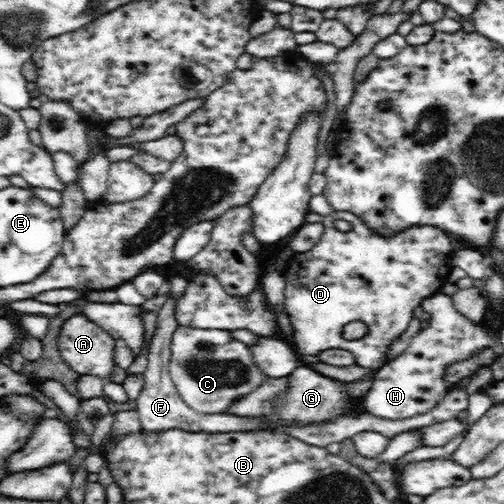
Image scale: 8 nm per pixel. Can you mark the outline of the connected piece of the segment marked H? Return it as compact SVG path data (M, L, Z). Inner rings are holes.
M438 292L436 295L425 297L420 306L430 313L428 327L415 334L407 349L388 361L386 366L374 374L372 390L362 400L366 412L386 420L404 420L410 416L420 416L430 412L446 394L451 386L446 383L444 374L446 368L454 362L466 360L486 346L499 349L497 341L500 329L488 328L482 323L472 323L458 313L454 308L452 297Z

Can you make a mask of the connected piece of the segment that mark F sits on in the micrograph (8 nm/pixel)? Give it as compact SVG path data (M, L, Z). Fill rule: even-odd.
M173 297L168 298L159 310L156 329L151 338L148 353L148 364L142 376L144 386L136 401L136 410L140 417L141 428L148 431L161 432L164 429L180 428L192 432L228 432L228 430L262 430L265 420L254 420L254 418L238 418L233 414L204 415L194 411L182 400L175 385L170 379L168 372L168 361L171 357L171 340L178 328L173 318Z

